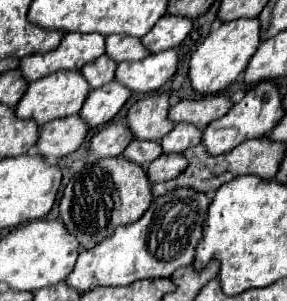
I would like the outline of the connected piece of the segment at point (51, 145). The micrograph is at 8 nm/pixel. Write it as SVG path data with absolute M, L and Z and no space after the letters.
M80 114L66 116L66 118L56 118L48 124L42 126L40 130L40 140L36 144L38 154L50 160L64 158L66 154L72 154L80 148L88 134L90 126Z

